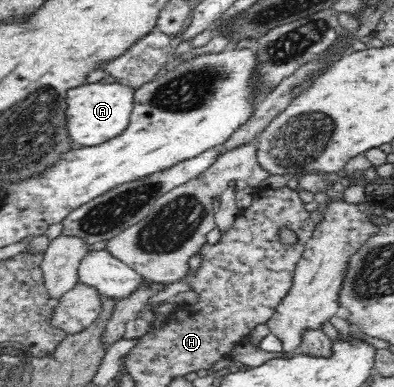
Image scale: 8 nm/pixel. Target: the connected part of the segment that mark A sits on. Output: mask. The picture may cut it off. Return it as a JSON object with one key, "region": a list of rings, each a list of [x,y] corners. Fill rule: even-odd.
{"region":[[[87,83],[67,91],[66,128],[73,145],[105,144],[125,131],[133,111],[135,90],[117,83]]]}

